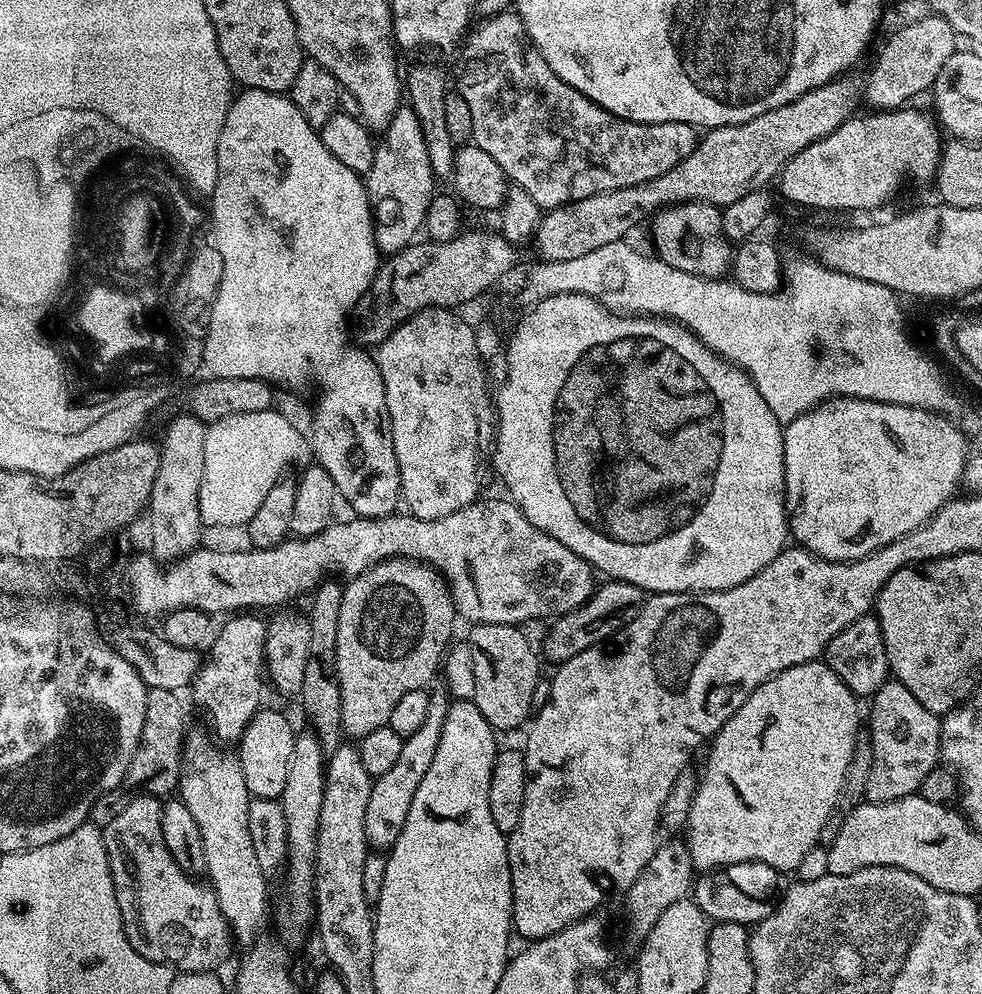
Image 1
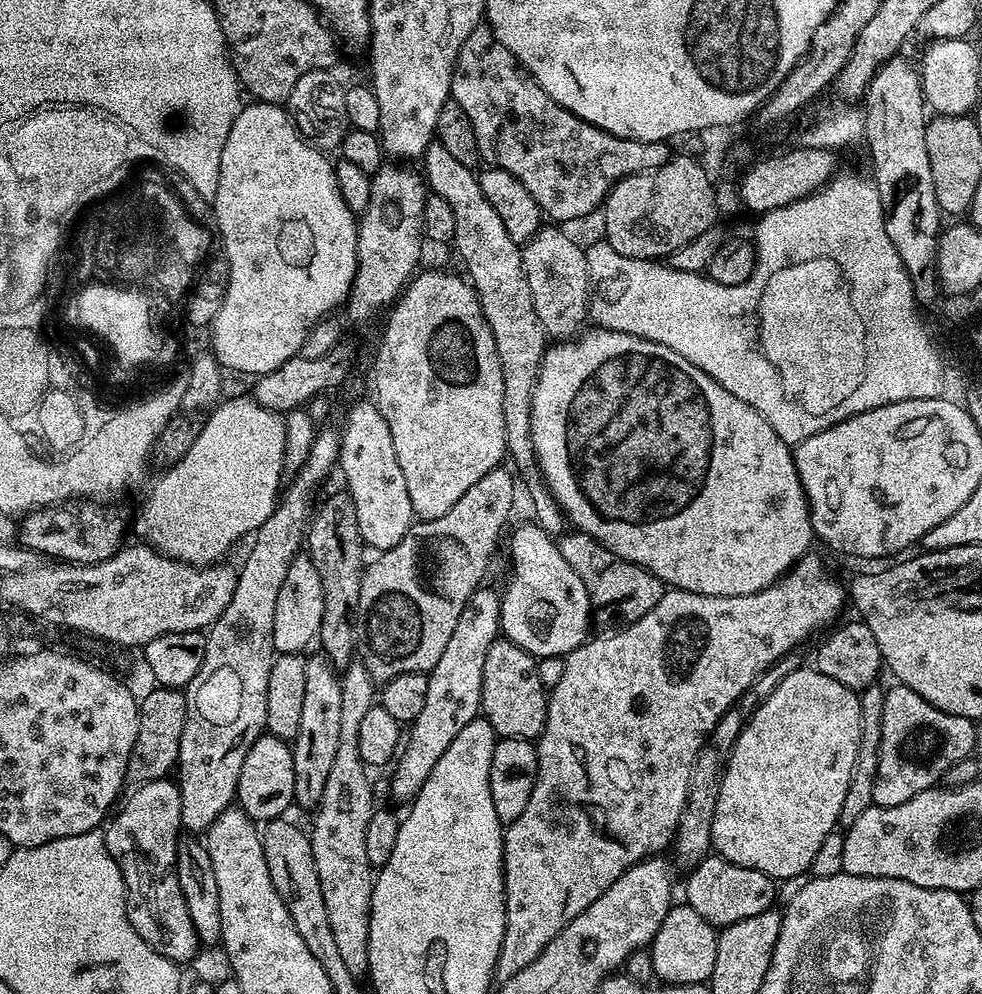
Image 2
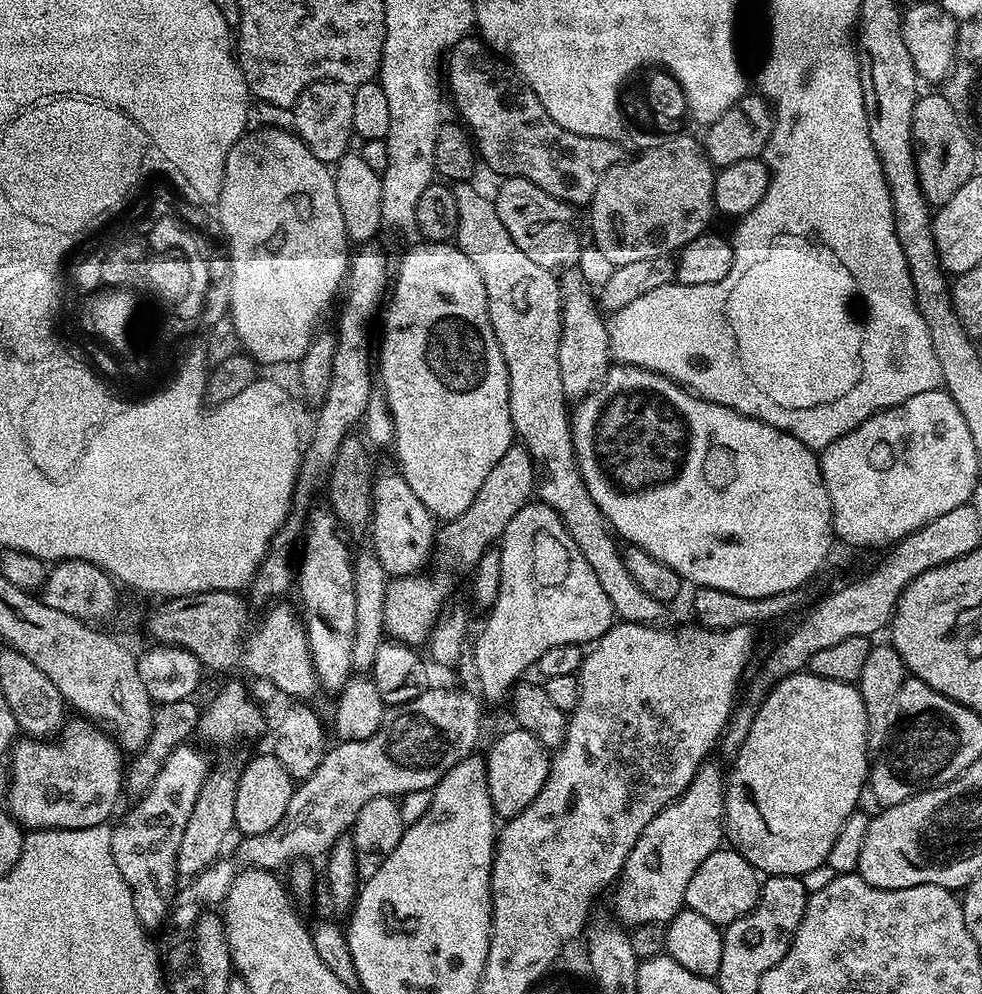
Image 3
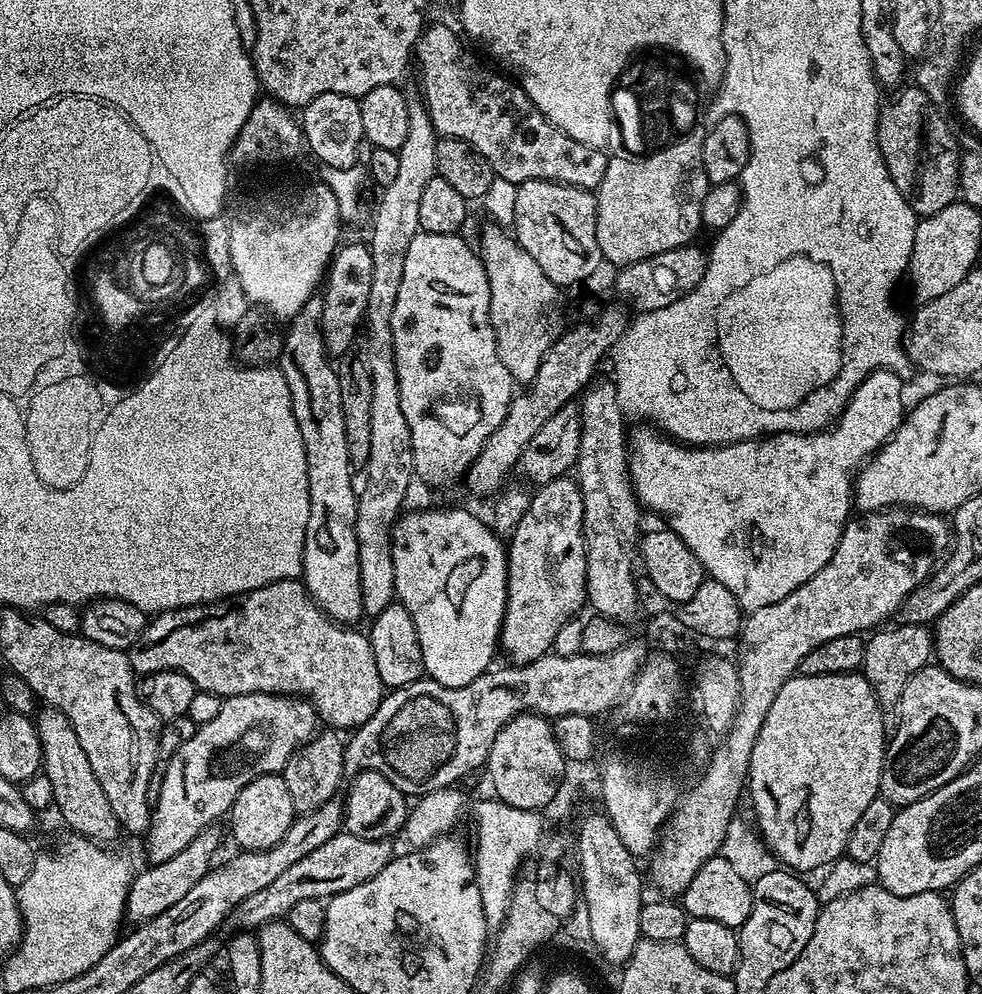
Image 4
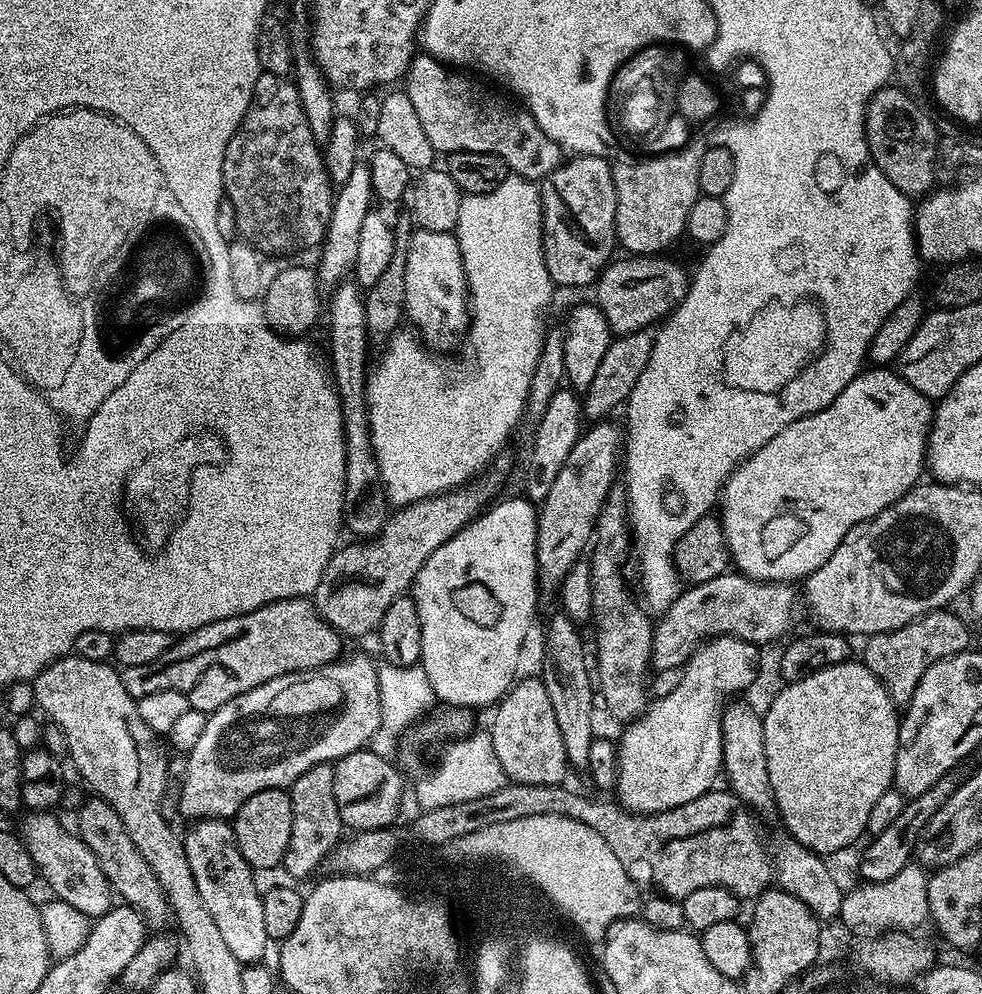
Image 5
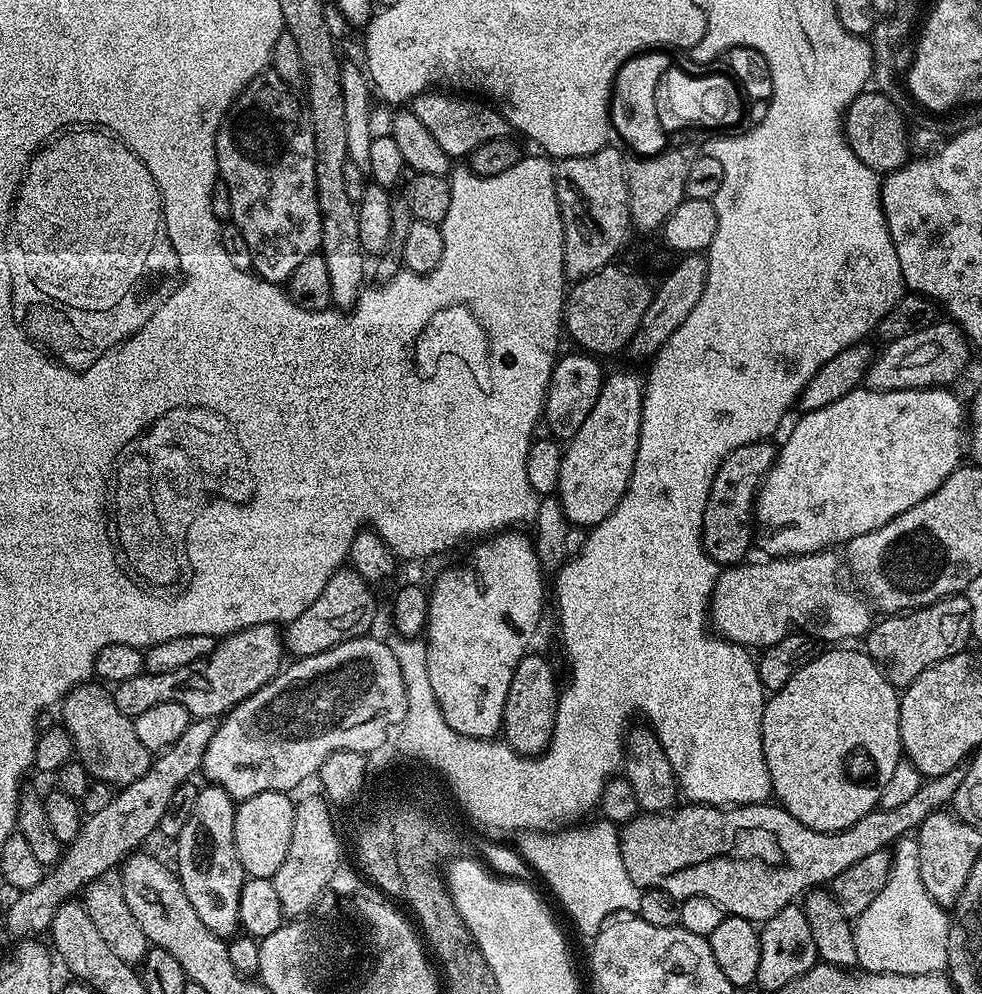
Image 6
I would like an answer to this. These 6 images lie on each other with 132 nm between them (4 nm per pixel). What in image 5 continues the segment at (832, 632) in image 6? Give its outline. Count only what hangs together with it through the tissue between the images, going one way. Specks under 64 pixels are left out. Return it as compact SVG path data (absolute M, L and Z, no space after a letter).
M735 570L723 572L710 582L685 587L680 596L655 621L652 630L651 667L660 672L683 668L691 654L712 637L733 636L757 646L779 641L789 635L788 627L796 616L798 592L791 583L752 580Z

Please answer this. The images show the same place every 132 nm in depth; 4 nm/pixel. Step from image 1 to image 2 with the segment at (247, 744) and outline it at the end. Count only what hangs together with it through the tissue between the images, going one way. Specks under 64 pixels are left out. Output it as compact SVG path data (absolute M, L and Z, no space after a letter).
M271 734L259 736L254 746L250 746L246 762L242 762L235 803L251 820L267 822L281 819L287 813L284 811L290 806L293 807L295 799L292 744L287 740L279 740L277 736Z

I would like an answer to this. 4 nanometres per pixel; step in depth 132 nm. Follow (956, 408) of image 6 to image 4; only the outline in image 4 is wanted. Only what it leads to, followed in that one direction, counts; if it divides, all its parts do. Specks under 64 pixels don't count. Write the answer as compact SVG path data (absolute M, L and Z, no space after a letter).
M881 370L870 373L863 382L854 390L847 408L836 419L835 424L827 430L818 432L778 432L769 434L755 440L739 440L733 444L718 444L715 446L689 446L679 443L665 435L655 426L640 426L630 432L630 451L628 454L628 473L632 476L632 488L636 492L636 499L640 501L645 509L657 512L665 516L667 527L676 532L686 546L698 558L698 562L704 568L707 579L722 582L730 594L740 603L745 613L758 610L762 606L770 606L774 602L782 602L786 594L798 590L802 582L814 578L826 562L834 554L834 550L840 545L840 539L844 533L844 525L850 519L850 513L854 508L854 473L865 463L867 457L877 452L883 444L887 444L891 436L894 436L901 424L904 422L906 407L904 408L904 384L895 372Z

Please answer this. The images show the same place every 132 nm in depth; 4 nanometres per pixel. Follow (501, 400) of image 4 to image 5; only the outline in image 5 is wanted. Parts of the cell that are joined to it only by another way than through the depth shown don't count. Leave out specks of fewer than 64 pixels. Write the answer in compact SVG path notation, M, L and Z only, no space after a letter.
M413 231L410 250L406 254L406 302L404 310L407 319L412 319L411 327L422 337L423 343L432 350L448 350L461 343L470 323L470 301L468 298L468 278L464 274L464 263L460 253L460 243L450 232Z

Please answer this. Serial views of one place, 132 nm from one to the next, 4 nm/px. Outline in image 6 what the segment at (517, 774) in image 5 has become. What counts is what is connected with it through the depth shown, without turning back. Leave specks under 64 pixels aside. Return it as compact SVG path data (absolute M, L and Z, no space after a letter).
M525 654L514 670L514 678L510 678L510 690L506 694L504 707L504 727L502 729L503 743L511 746L512 751L522 756L538 756L552 740L552 731L556 721L556 701L558 699L558 684L556 688L556 674L552 664L544 656Z

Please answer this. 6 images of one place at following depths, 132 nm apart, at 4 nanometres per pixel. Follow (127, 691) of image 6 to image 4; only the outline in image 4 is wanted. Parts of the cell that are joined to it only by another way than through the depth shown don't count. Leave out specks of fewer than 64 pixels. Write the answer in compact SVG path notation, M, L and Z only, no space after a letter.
M299 579L279 580L273 584L262 586L253 592L248 592L245 596L237 596L231 600L215 600L212 604L196 604L192 608L175 608L172 612L162 612L153 615L149 619L148 625L142 630L138 642L134 642L134 646L127 649L127 654L128 661L132 663L133 672L141 677L151 676L154 672L174 670L175 672L186 674L186 678L190 678L190 682L194 682L194 686L201 693L209 692L212 696L220 696L219 698L245 696L255 692L270 692L274 696L307 698L312 707L316 709L317 717L323 723L324 720L328 723L325 725L331 726L336 730L341 730L340 728L355 730L362 727L368 721L374 714L374 710L378 710L381 700L386 695L386 689L382 678L378 674L378 662L374 662L374 650L372 649L371 639L365 633L363 636L362 633L355 632L352 628L355 627L345 626L343 623L329 618L312 600L312 595L308 593L307 586Z

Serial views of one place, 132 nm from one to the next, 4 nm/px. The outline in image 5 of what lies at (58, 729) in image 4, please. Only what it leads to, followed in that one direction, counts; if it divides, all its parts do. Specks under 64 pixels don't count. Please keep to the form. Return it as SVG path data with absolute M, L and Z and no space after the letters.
M88 798L75 816L79 838L91 850L94 858L98 858L98 866L102 866L102 874L106 874L113 893L123 903L135 908L149 925L155 926L169 919L168 900L160 889L158 878L154 878L154 870L146 866L146 858L138 854L138 846L130 842L130 834L126 834L126 826L122 826L122 818L118 818L115 810L105 800Z

